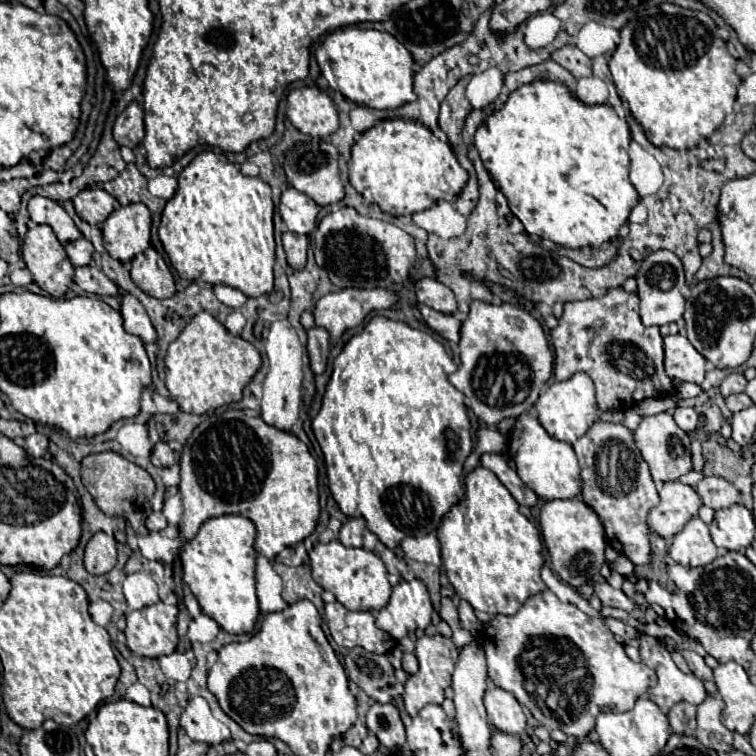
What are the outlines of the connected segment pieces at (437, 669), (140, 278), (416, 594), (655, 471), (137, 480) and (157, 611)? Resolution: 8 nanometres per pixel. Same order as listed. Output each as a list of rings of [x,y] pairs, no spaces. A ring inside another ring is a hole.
[[[421,636],[415,640],[415,656],[419,660],[419,672],[415,672],[413,676],[407,678],[405,682],[405,692],[403,692],[403,700],[405,700],[405,710],[409,716],[415,716],[427,702],[433,704],[441,704],[445,700],[445,688],[451,686],[451,674],[455,670],[455,662],[457,662],[457,648],[455,644],[441,636]]]
[[[147,248],[133,258],[131,266],[133,282],[153,298],[171,298],[175,294],[175,280],[161,254],[155,248]]]
[[[401,580],[393,586],[387,606],[375,612],[375,624],[399,640],[407,636],[409,630],[425,630],[431,624],[431,614],[433,604],[423,580]]]
[[[661,412],[661,414],[655,414],[655,416],[645,416],[641,420],[641,424],[637,426],[637,430],[633,432],[633,436],[635,436],[637,448],[641,450],[641,456],[649,464],[649,470],[651,470],[651,476],[653,476],[655,484],[677,480],[679,476],[683,476],[683,474],[687,474],[691,470],[691,454],[685,448],[685,446],[689,446],[689,436],[675,424],[671,414]],[[671,438],[679,440],[679,444],[675,448],[669,446]]]
[[[99,452],[85,456],[81,460],[81,480],[93,496],[95,504],[107,516],[123,516],[127,512],[133,512],[137,506],[143,506],[145,500],[149,502],[155,494],[155,482],[151,474],[141,466],[129,462],[127,458],[119,456],[117,452]]]
[[[157,602],[153,606],[127,612],[125,618],[127,648],[137,656],[159,658],[171,654],[177,648],[177,606]]]

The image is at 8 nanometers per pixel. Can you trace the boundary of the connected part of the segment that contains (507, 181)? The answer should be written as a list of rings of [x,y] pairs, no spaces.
[[[533,82],[511,92],[505,106],[491,114],[475,134],[483,166],[505,194],[511,212],[523,222],[525,232],[567,248],[601,246],[615,240],[633,206],[639,204],[639,194],[629,182],[629,142],[627,122],[609,104],[587,106],[557,82]]]

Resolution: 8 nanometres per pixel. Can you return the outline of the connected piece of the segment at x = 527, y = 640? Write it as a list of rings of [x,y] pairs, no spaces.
[[[551,590],[527,598],[515,616],[497,614],[489,626],[485,626],[481,644],[485,646],[489,676],[495,684],[511,692],[521,706],[529,708],[539,724],[549,730],[559,728],[567,736],[575,738],[585,738],[595,728],[595,718],[603,710],[631,710],[637,698],[657,682],[657,674],[649,666],[643,662],[633,662],[625,654],[623,646],[615,640],[613,632],[603,624],[601,618],[591,618],[577,606],[559,602]]]

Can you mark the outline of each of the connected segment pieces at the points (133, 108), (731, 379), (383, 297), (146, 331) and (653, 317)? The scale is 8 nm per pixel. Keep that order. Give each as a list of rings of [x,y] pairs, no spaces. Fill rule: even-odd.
[[[131,102],[115,120],[113,126],[113,138],[119,146],[135,148],[145,136],[145,124],[143,124],[143,108],[137,102]]]
[[[731,372],[731,374],[721,382],[719,394],[721,394],[723,398],[727,398],[727,396],[731,396],[731,394],[743,392],[745,386],[747,386],[747,380],[745,380],[743,372]]]
[[[343,288],[339,292],[331,292],[317,300],[313,310],[315,326],[325,328],[329,332],[331,346],[335,346],[341,340],[347,328],[355,328],[365,320],[369,312],[363,306],[365,300],[369,302],[373,300],[373,310],[381,310],[389,308],[397,300],[397,296],[383,288],[373,288],[373,290]]]
[[[125,294],[121,298],[121,316],[123,316],[123,326],[129,334],[135,334],[143,340],[143,344],[153,344],[157,342],[157,332],[147,316],[147,312],[143,310],[141,302],[131,296],[131,294]]]
[[[657,250],[649,254],[637,272],[637,296],[641,300],[641,322],[645,326],[663,326],[669,322],[677,322],[685,310],[685,298],[681,296],[681,286],[685,284],[681,260],[669,250]]]

